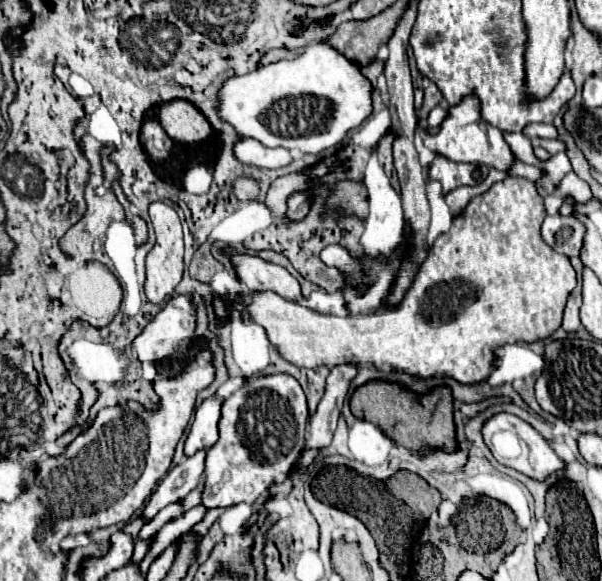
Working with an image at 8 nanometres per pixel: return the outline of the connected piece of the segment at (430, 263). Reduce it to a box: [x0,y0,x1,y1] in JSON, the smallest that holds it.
[241,177,577,383]

